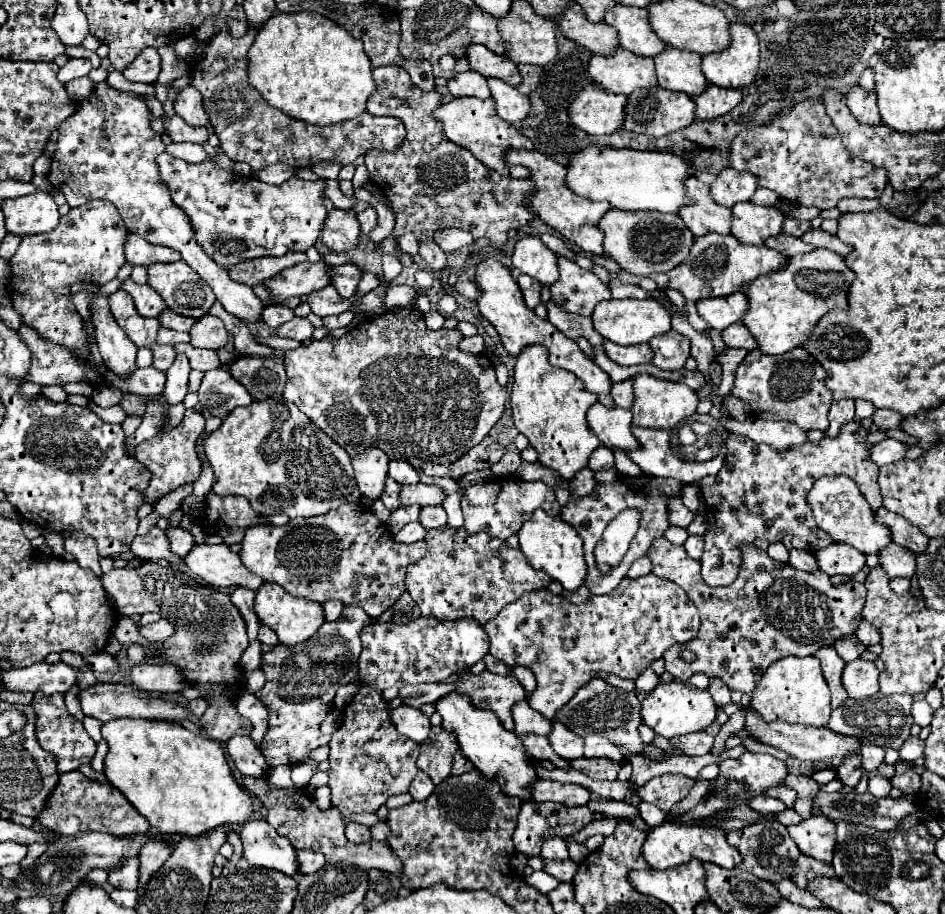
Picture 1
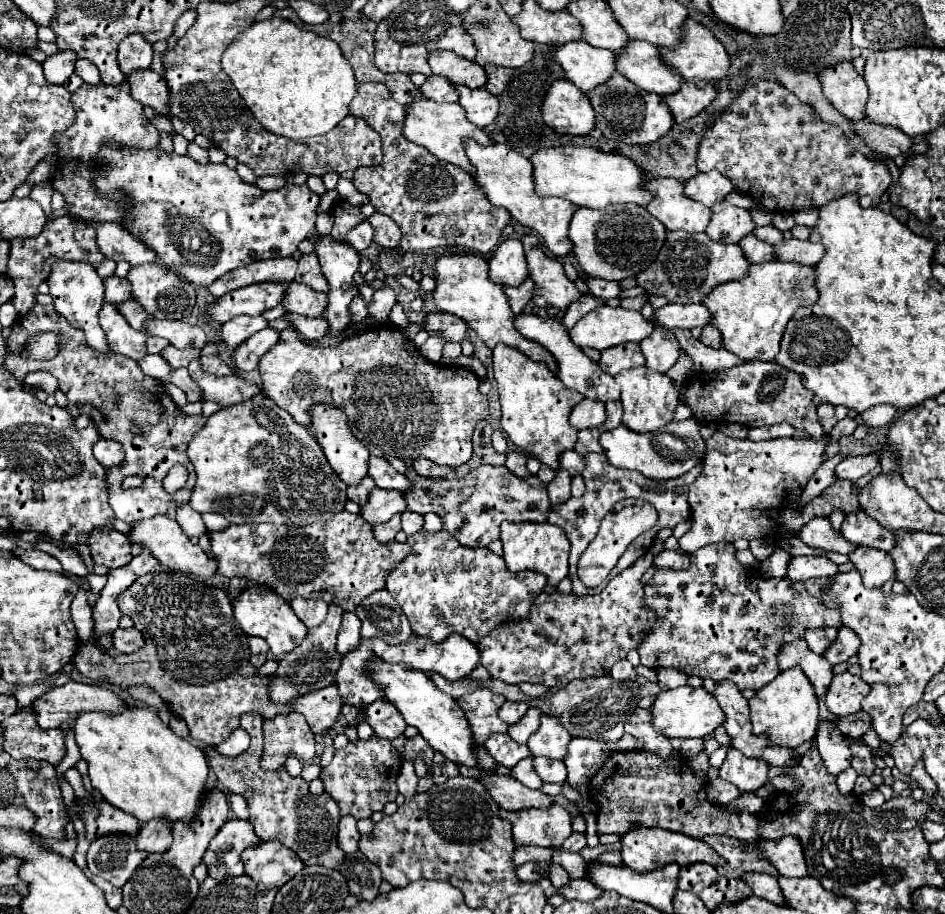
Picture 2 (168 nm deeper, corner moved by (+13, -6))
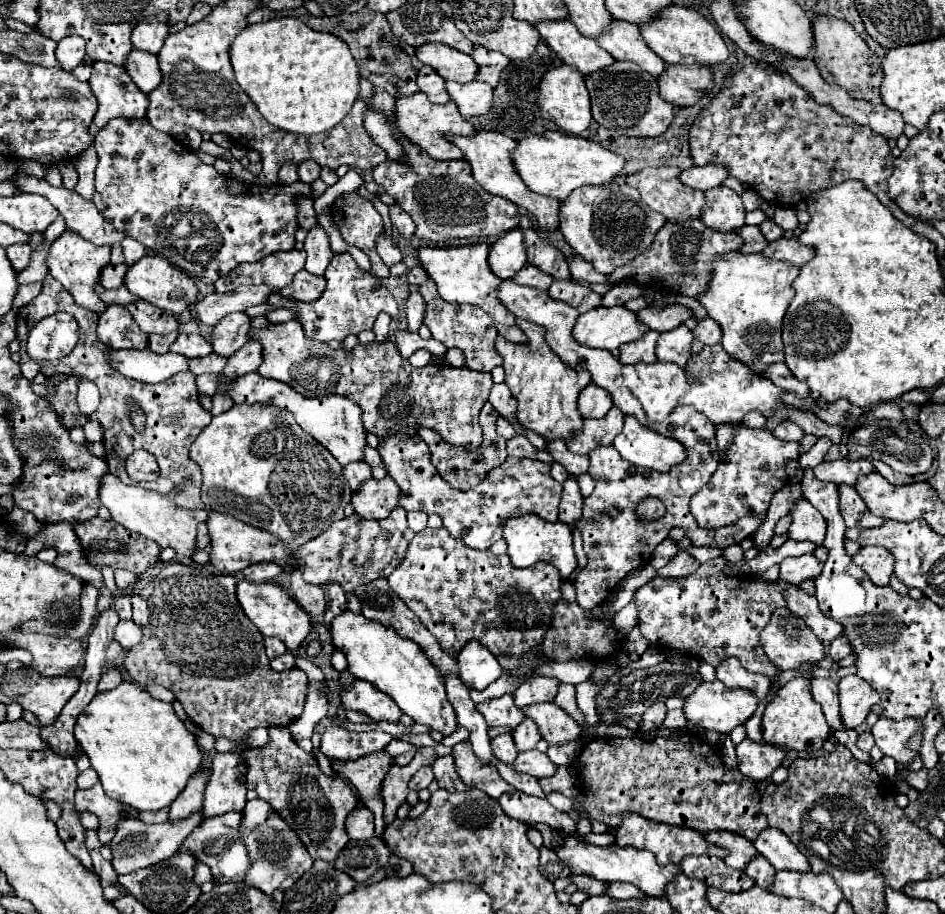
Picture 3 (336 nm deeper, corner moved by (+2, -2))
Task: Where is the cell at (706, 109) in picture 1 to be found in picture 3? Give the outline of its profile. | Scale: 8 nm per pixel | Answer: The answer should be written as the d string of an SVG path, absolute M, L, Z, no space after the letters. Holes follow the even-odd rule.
M670 64L658 76L660 94L664 100L672 102L674 106L692 106L696 104L706 90L712 88L712 72L706 66L692 64Z

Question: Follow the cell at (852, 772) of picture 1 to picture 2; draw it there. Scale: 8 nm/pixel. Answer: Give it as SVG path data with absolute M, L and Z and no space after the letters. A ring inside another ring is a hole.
M825 722L819 726L817 732L817 748L829 776L837 778L843 770L851 766L849 744L845 742L843 734L839 734L839 730L833 730L833 726L827 726Z

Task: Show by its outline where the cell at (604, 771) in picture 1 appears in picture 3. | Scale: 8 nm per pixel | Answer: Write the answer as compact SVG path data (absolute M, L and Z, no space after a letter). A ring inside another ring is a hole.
M530 750L530 752L522 752L516 756L516 760L512 762L514 770L518 772L526 772L530 776L536 778L550 778L556 772L556 764L550 762L550 758L540 752L540 750Z

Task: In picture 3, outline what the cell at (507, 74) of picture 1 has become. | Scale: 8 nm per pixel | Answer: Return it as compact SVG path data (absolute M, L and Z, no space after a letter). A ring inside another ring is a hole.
M422 44L416 50L416 58L422 64L432 66L444 80L456 82L472 82L476 74L476 66L468 54L458 50L450 50L450 46L440 44Z

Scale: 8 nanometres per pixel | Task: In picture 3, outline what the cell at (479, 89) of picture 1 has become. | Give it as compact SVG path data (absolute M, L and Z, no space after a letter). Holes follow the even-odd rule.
M422 66L418 70L418 80L416 80L420 92L424 92L430 102L436 102L436 104L444 104L450 100L450 96L446 94L446 88L444 88L444 78L438 78L438 74L434 74L434 70L430 66Z

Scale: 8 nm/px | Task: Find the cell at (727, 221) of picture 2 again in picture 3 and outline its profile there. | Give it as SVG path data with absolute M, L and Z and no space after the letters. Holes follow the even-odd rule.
M714 186L704 192L704 208L700 214L700 220L710 226L712 230L736 230L744 224L744 206L740 196L726 188L726 186Z

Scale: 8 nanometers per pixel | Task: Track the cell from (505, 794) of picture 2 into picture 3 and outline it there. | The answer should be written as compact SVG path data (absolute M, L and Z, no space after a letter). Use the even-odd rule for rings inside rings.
M468 740L458 742L452 748L452 758L454 758L454 764L456 764L458 776L466 786L478 788L478 790L490 794L490 798L498 798L504 792L514 792L514 788L510 788L506 784L506 780L498 774L496 766L482 762L474 754L472 744Z

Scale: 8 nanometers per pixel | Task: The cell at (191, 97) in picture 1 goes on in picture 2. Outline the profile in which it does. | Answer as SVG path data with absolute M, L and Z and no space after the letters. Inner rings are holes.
M143 70L143 74L131 74L129 86L133 98L151 106L155 112L163 116L171 116L171 106L169 106L171 94L167 90L167 82L163 76L159 76L153 70Z

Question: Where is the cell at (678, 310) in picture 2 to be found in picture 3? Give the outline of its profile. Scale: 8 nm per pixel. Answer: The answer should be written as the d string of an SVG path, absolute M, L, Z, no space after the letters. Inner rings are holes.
M668 304L668 306L648 306L644 310L638 310L636 316L638 316L638 322L646 324L650 330L668 332L668 330L684 324L684 320L688 320L692 316L692 312L684 306Z

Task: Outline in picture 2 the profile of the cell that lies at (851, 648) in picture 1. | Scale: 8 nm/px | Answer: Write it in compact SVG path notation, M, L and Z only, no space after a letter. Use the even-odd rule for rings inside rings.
M817 628L817 630L807 630L805 632L805 640L811 646L811 650L815 652L823 652L827 650L827 646L837 638L837 630L835 628Z

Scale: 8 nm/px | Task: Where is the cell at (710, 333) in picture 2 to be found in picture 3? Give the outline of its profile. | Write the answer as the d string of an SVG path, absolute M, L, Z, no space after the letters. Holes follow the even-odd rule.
M702 318L694 328L694 338L698 338L704 344L718 344L722 338L722 330L712 318Z

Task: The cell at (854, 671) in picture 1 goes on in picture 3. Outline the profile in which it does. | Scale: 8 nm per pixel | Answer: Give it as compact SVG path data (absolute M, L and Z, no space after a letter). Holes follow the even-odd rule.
M846 676L838 682L840 690L840 716L844 728L858 728L870 708L878 702L878 692L868 684L862 682L858 676Z

